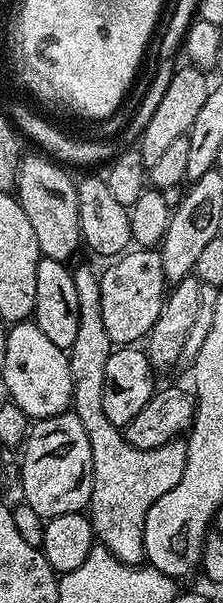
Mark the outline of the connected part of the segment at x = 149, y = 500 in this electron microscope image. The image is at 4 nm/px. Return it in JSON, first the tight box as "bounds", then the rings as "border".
{"bounds":[69,265,187,565],"border":[[[87,265],[74,266],[73,272],[77,283],[79,322],[77,339],[73,339],[73,347],[69,350],[73,379],[71,399],[73,412],[81,419],[85,435],[89,435],[93,470],[89,506],[91,525],[95,528],[98,544],[126,565],[139,565],[145,558],[145,515],[149,515],[149,507],[153,507],[165,491],[173,491],[173,487],[181,483],[187,443],[186,440],[176,439],[161,447],[138,449],[127,444],[120,426],[109,423],[101,403],[101,391],[107,355],[112,352],[113,346],[101,320],[100,274],[94,273]]]}

